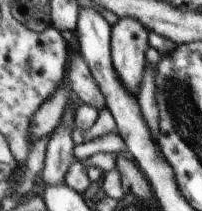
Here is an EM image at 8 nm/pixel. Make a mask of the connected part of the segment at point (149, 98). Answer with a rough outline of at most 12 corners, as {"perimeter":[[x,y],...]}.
{"perimeter":[[155,64],[145,66],[137,102],[151,136],[159,135]]}

